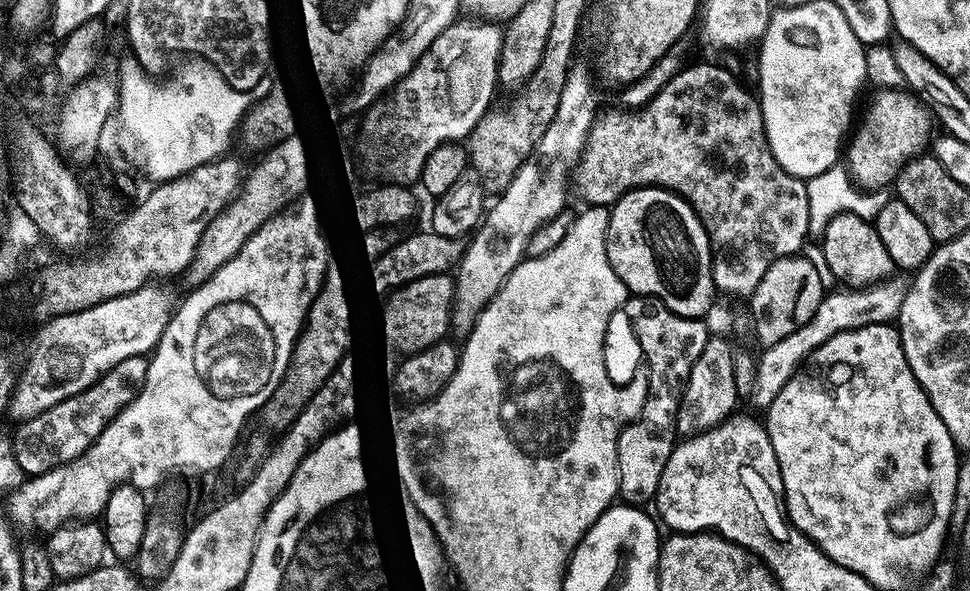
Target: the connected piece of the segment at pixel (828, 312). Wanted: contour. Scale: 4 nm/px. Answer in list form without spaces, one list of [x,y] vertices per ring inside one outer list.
[[[885,278],[877,281],[876,284],[867,284],[865,288],[849,288],[844,286],[839,289],[841,292],[829,291],[825,295],[824,301],[818,306],[818,310],[814,310],[814,318],[810,318],[810,322],[806,322],[806,326],[794,330],[794,334],[790,334],[787,338],[782,338],[782,342],[774,342],[767,345],[763,349],[764,353],[759,353],[756,361],[756,381],[753,384],[753,392],[750,395],[750,401],[752,401],[753,406],[760,408],[760,410],[767,410],[774,402],[774,398],[778,398],[778,390],[782,390],[782,386],[786,386],[789,378],[795,372],[800,371],[805,361],[811,357],[812,352],[818,350],[830,338],[834,338],[836,334],[842,334],[846,330],[858,330],[862,326],[892,324],[899,317],[902,310],[902,302],[908,293],[907,285],[896,279]]]

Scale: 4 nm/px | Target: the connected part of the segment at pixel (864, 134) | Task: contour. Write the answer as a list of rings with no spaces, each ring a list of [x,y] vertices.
[[[880,90],[875,95],[872,105],[864,112],[864,121],[857,123],[851,133],[846,164],[857,183],[880,190],[895,181],[905,161],[921,155],[929,147],[934,120],[929,109],[911,91]]]

